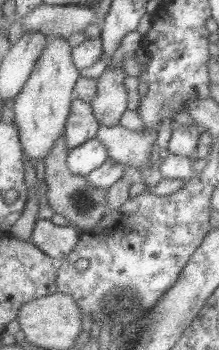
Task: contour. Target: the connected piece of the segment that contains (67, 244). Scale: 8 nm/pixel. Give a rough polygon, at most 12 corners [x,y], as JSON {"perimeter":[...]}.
{"perimeter":[[39,219],[30,239],[60,263],[81,236],[76,226]]}

